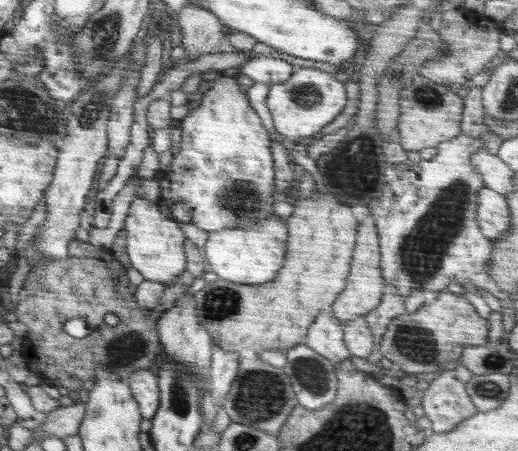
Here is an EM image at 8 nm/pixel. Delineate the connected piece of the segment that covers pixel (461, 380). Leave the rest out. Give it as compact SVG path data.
M456 363L437 375L433 375L433 382L426 387L422 394L419 413L431 420L431 430L434 433L445 433L455 429L462 421L476 416L479 412L473 405L471 395L467 392L467 383L473 373L463 364Z

